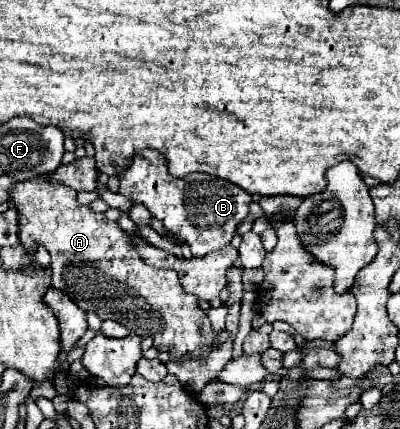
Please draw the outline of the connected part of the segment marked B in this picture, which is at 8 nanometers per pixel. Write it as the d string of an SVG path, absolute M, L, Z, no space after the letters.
M152 148L134 156L132 166L122 174L118 192L132 202L144 204L170 234L188 242L192 256L204 256L216 248L224 248L236 234L238 224L246 218L252 202L252 196L246 190L218 176L196 172L184 178L174 178L168 172L166 158Z

